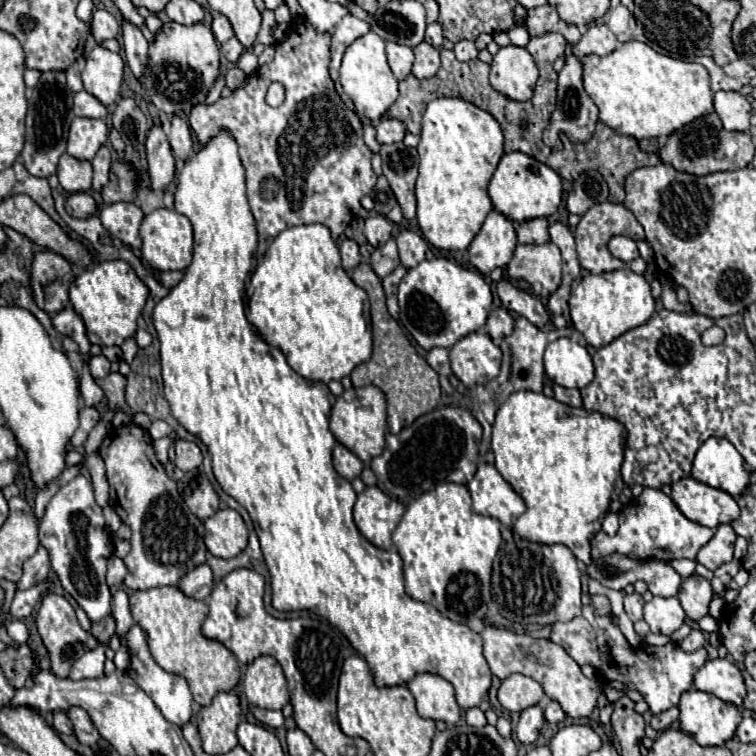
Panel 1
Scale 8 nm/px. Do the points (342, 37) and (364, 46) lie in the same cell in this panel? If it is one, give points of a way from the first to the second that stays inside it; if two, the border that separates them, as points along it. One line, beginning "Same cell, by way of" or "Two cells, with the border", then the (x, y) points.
Two cells, with the border (354, 110), (352, 101), (345, 95), (339, 83), (339, 69), (347, 47), (353, 41), (359, 39), (359, 37), (365, 36), (370, 30)

